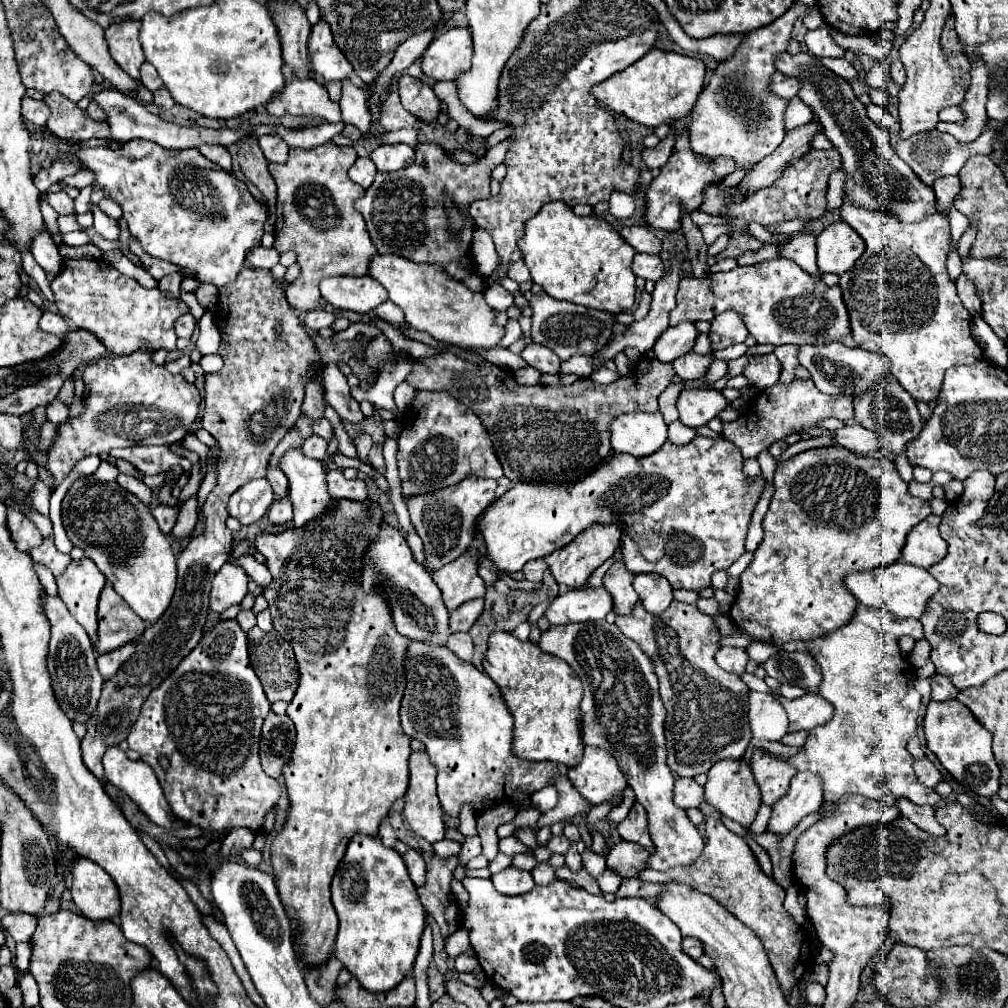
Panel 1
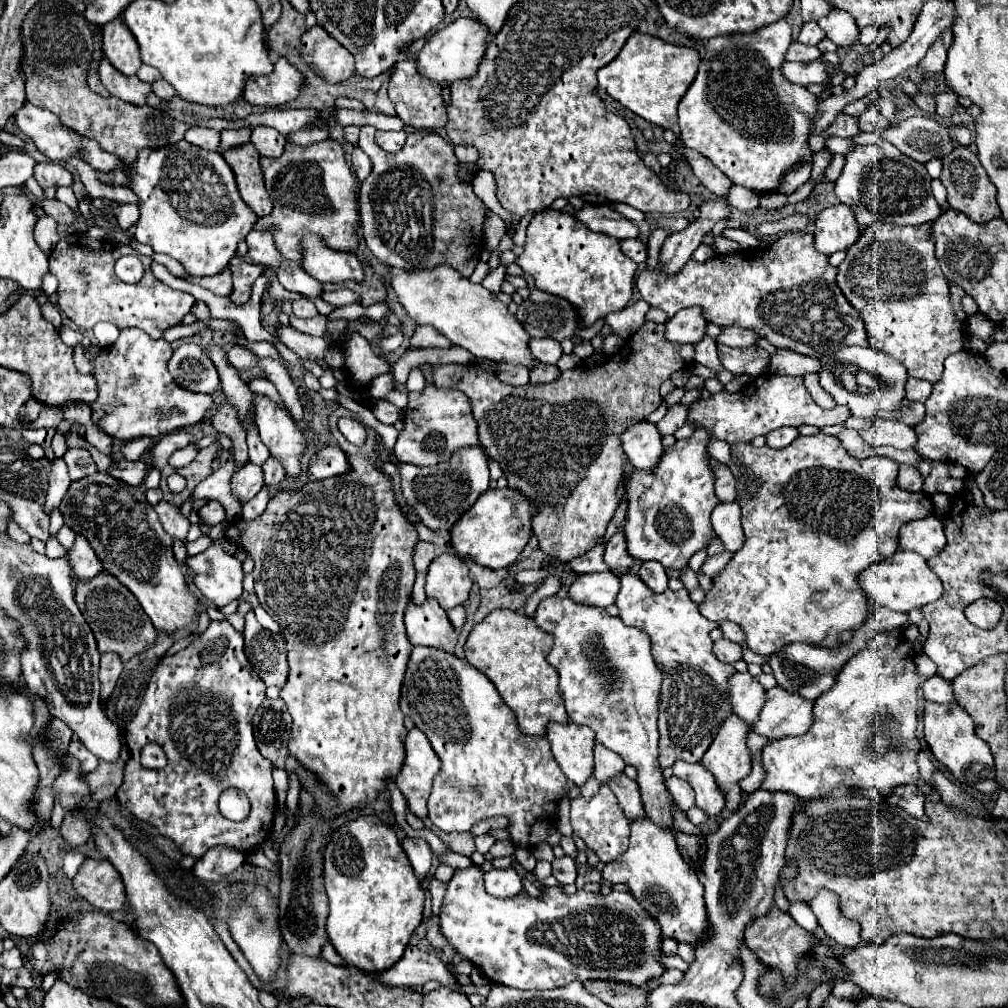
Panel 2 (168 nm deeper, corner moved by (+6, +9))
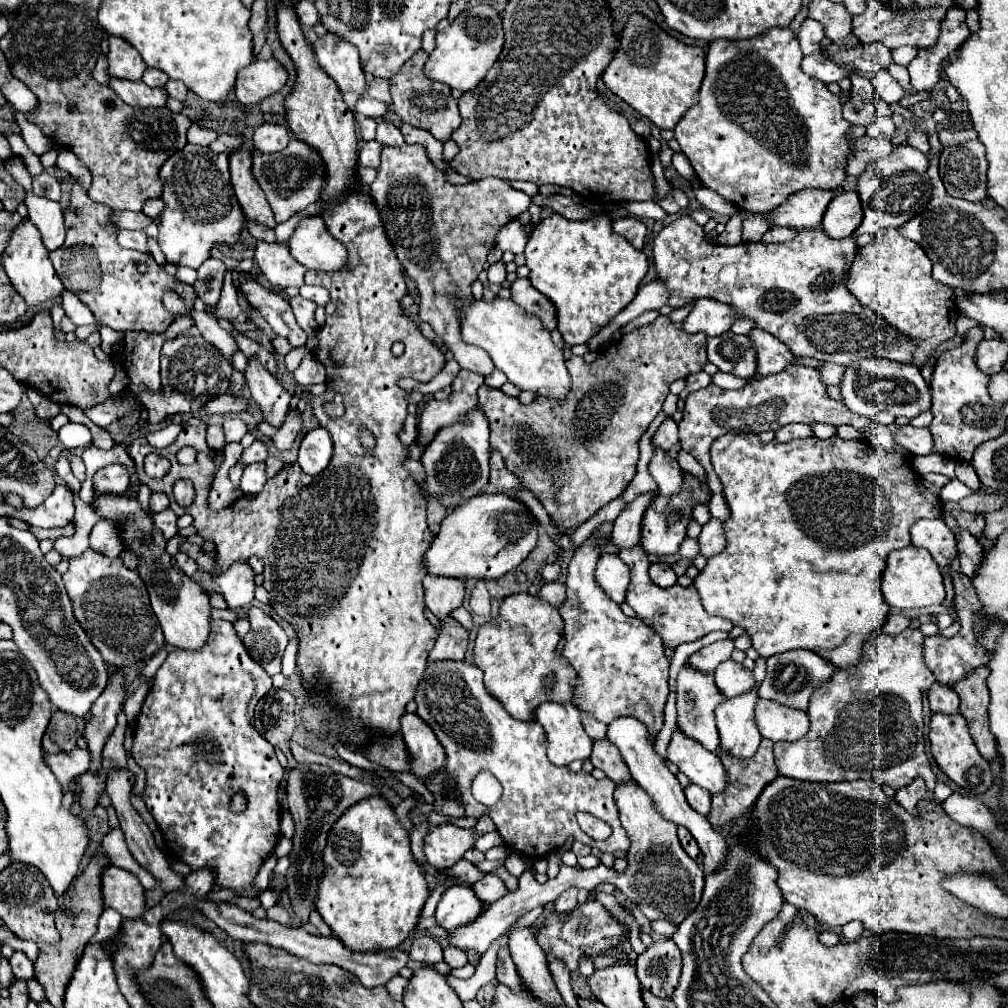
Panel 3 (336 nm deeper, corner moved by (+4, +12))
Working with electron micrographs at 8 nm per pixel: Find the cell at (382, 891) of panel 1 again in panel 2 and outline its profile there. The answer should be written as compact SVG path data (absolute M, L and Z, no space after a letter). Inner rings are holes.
M363 815L343 823L331 833L325 847L325 893L329 897L327 935L347 965L365 973L389 969L403 955L415 927L423 919L425 891L413 873L413 867L395 835L395 829L383 823L377 815Z

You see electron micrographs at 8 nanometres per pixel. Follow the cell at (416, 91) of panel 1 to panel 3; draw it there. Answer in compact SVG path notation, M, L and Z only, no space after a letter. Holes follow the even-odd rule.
M423 50L415 52L403 64L403 68L389 80L391 98L393 98L393 112L397 114L397 118L401 122L407 122L415 128L429 130L437 140L445 142L451 136L451 132L461 124L461 116L457 110L457 100L451 96L451 88L447 84L425 78L425 74L421 72L427 56L429 54L425 54Z

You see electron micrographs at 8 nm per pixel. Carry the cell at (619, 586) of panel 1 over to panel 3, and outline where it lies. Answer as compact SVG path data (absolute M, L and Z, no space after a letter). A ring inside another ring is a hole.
M653 494L639 496L631 504L627 504L623 508L623 512L617 516L617 520L613 522L615 528L613 528L613 534L611 534L611 544L617 550L633 548L633 546L639 544L639 538L641 538L641 518L643 518L643 512L647 510L651 498L653 498Z

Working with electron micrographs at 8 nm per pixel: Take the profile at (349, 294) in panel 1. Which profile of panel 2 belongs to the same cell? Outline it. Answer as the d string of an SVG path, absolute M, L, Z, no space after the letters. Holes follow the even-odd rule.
M305 235L301 241L303 269L321 283L343 283L347 279L363 281L363 269L353 253L327 247L323 237Z

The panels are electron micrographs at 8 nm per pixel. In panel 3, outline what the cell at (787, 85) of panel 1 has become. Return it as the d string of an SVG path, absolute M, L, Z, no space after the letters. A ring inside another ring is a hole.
M815 52L815 54L809 54L803 58L801 62L801 70L811 76L811 78L817 78L825 84L831 84L831 82L839 82L841 78L849 76L849 70L833 64L829 58L825 58L823 52Z

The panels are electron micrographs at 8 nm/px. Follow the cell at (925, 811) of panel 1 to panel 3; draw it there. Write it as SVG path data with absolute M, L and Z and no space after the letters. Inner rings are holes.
M915 778L909 786L897 790L895 800L897 800L905 810L909 810L909 814L917 814L917 804L919 804L919 800L923 800L925 792L927 792L927 790L925 790L925 782L923 782L921 778Z

